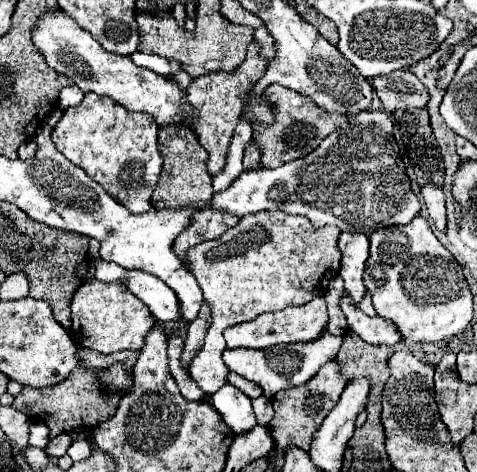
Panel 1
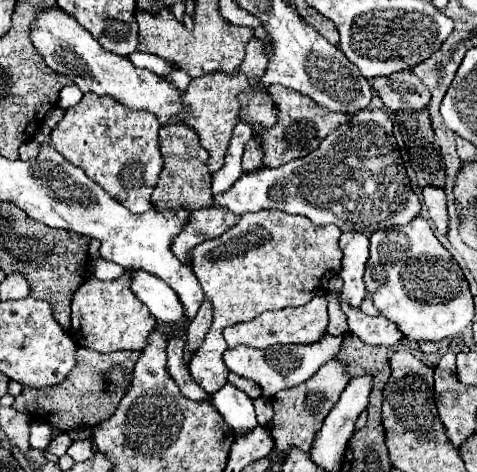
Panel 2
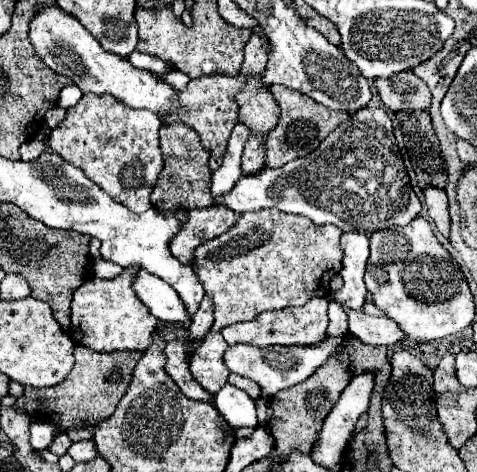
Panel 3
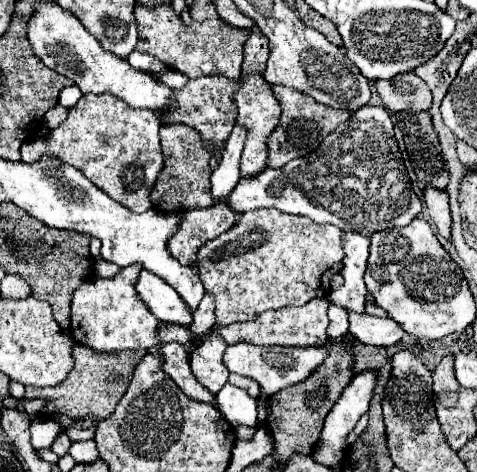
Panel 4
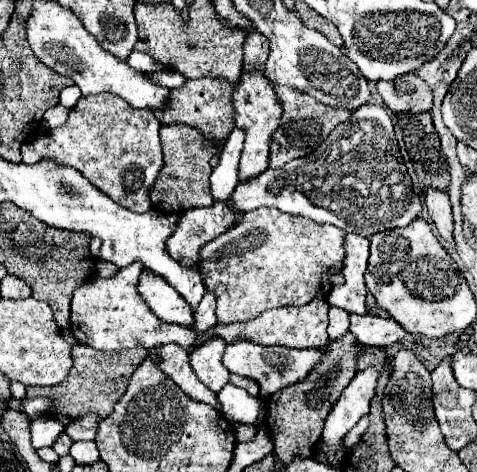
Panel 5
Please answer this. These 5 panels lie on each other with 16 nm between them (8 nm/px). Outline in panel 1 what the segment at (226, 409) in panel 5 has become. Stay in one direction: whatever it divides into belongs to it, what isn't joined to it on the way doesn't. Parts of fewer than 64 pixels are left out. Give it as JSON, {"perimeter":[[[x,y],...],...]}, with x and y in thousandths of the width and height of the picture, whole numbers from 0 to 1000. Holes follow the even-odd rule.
{"perimeter":[[[486,814],[465,818],[453,835],[440,839],[440,847],[444,847],[444,860],[461,873],[470,894],[493,919],[520,915],[524,907],[537,903],[524,843],[499,822],[491,822]]]}

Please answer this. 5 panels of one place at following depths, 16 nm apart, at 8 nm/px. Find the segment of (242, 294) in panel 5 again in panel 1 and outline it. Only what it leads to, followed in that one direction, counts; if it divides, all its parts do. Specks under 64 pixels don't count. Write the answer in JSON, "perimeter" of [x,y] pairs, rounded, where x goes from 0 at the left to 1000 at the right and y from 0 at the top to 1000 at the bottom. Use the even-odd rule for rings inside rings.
{"perimeter":[[[566,445],[566,449],[541,449],[541,453],[512,458],[491,483],[474,487],[465,504],[423,513],[390,534],[382,555],[403,576],[403,585],[411,585],[428,619],[428,640],[440,648],[440,665],[444,665],[444,686],[436,695],[428,733],[411,750],[398,775],[403,805],[411,805],[411,814],[436,839],[457,831],[478,805],[478,780],[465,771],[465,746],[474,737],[470,716],[465,716],[470,699],[482,691],[507,686],[507,682],[524,682],[528,674],[553,661],[583,661],[604,648],[633,648],[662,627],[679,627],[692,589],[704,585],[713,572],[717,538],[704,517],[709,500],[713,500],[713,487],[704,479],[658,483],[637,458],[608,458],[587,445]]]}

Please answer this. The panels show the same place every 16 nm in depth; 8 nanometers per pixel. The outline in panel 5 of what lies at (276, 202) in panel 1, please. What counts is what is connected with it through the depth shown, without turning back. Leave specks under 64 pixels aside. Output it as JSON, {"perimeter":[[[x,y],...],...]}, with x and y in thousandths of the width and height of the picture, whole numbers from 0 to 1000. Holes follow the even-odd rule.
{"perimeter":[[[763,220],[746,237],[738,237],[738,246],[725,258],[709,263],[700,280],[688,288],[688,297],[679,297],[679,305],[662,314],[662,322],[637,335],[621,335],[604,343],[595,356],[562,356],[528,381],[507,381],[478,428],[495,449],[520,449],[549,436],[579,436],[591,449],[642,458],[662,475],[700,475],[721,492],[746,492],[767,504],[801,487],[855,479],[868,462],[876,462],[885,445],[885,428],[864,403],[860,373],[851,364],[834,301],[826,292],[818,242],[805,225],[784,220]]]}

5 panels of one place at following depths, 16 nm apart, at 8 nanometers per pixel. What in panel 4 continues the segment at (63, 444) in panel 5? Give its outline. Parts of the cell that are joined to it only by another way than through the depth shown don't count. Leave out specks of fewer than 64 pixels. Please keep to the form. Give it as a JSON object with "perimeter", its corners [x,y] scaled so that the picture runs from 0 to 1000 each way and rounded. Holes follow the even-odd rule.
{"perimeter":[[[130,915],[130,919],[113,932],[113,941],[105,945],[105,953],[109,953],[109,958],[117,958],[122,966],[134,966],[134,962],[143,958],[143,949],[147,949],[147,945],[151,945],[151,932],[138,924],[138,915]]]}

